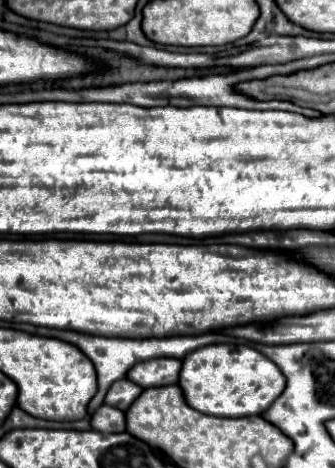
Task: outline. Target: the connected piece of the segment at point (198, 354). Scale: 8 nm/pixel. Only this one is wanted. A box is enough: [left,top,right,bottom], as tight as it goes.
[179,345,287,417]

